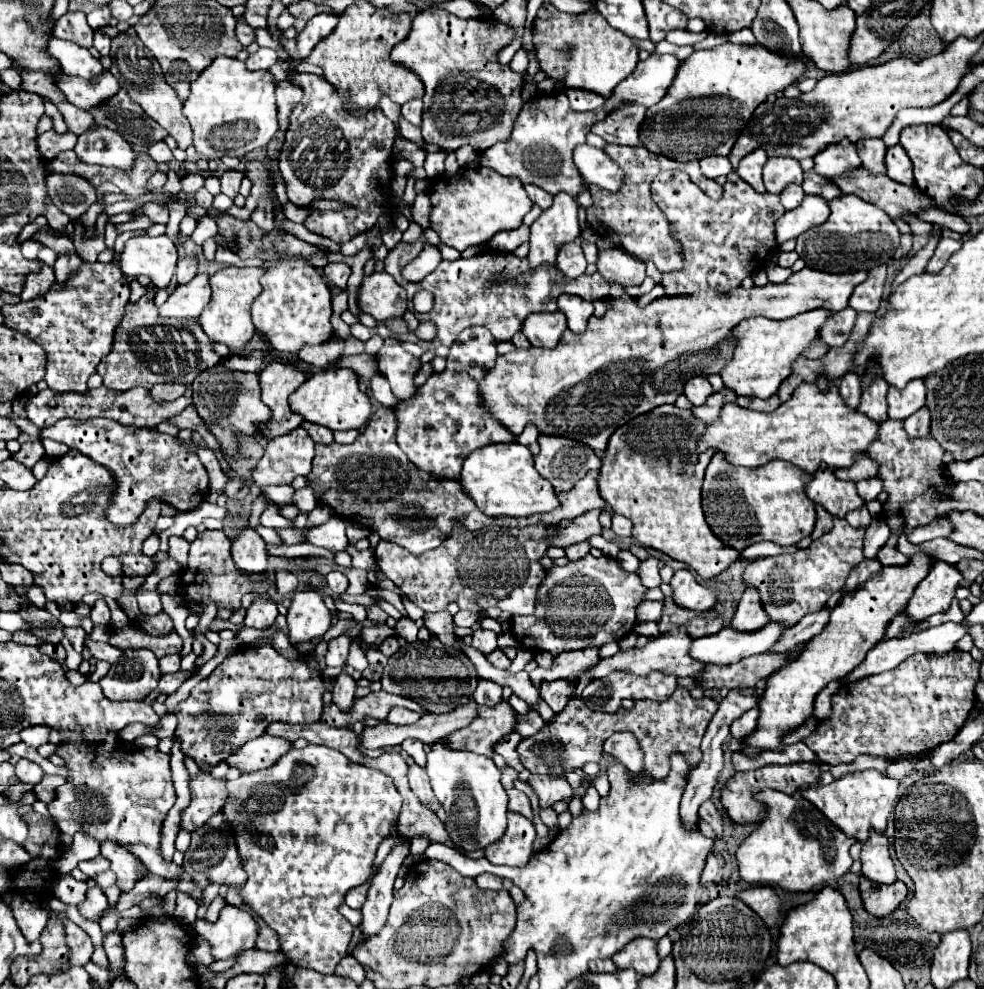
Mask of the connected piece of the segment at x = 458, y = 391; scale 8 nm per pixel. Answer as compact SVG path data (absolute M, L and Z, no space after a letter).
M483 326L465 328L451 346L447 368L439 374L431 374L427 382L417 388L417 398L401 402L395 408L399 422L397 444L419 470L429 472L435 478L457 480L463 460L473 450L487 444L509 444L515 440L515 436L505 430L505 426L501 426L501 422L497 422L489 410L485 410L477 386L473 390L473 382L479 382L495 366L495 344L495 338Z

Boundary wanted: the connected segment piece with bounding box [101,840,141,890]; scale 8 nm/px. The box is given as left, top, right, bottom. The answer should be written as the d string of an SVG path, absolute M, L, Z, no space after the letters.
M101 842L101 856L111 862L111 870L117 874L117 886L119 888L133 888L133 884L141 878L137 876L137 870L141 870L141 864L129 850L123 846L117 846L117 842Z

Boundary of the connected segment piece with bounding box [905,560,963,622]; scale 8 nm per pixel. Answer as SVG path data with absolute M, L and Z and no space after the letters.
M941 560L933 562L929 574L917 584L905 612L913 620L921 622L937 612L947 610L961 582L963 582L963 574L957 570L955 564Z

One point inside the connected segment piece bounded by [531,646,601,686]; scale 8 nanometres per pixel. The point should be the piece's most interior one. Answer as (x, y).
(567, 663)

